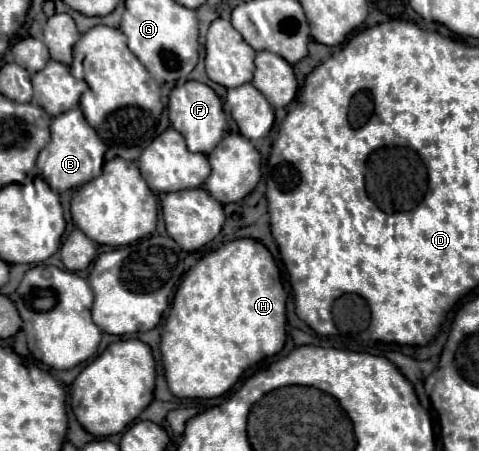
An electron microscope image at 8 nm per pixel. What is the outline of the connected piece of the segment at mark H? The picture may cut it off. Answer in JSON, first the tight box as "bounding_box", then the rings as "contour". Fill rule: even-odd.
{"bounding_box":[161,238,287,398],"contour":[[[239,238],[203,256],[183,278],[175,292],[171,312],[161,334],[161,356],[169,390],[177,398],[217,398],[225,394],[241,374],[263,358],[275,356],[285,344],[287,292],[269,248],[253,238]]]}

